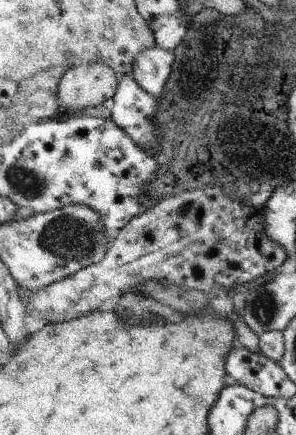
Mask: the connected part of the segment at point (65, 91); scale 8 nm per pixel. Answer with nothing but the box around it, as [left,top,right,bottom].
[59,63,121,113]

